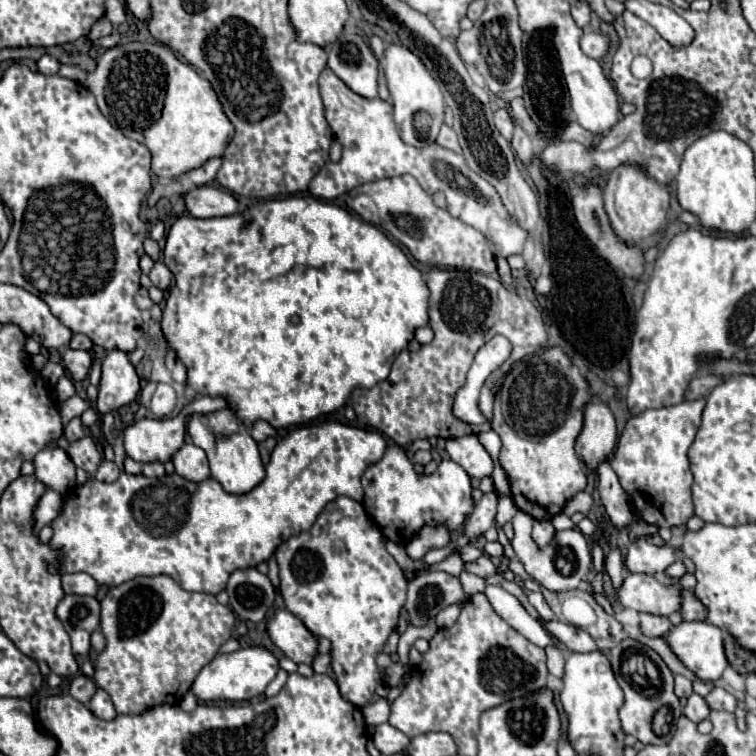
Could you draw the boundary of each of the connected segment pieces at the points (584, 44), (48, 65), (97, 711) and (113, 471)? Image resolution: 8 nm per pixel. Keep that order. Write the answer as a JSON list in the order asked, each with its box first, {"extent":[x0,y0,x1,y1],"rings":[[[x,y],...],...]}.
[{"extent":[581,31,607,57],"rings":[[[585,31],[583,37],[581,37],[581,51],[587,55],[587,57],[603,57],[607,53],[607,37],[601,35],[601,33],[593,33],[593,31]]]},{"extent":[37,55,61,75],"rings":[[[43,55],[43,57],[37,61],[37,67],[39,67],[39,71],[45,73],[45,75],[55,75],[55,73],[59,71],[61,63],[59,63],[55,57],[51,57],[51,55]]]},{"extent":[89,689,117,721],"rings":[[[97,689],[95,695],[91,697],[91,701],[89,701],[89,711],[91,711],[95,717],[103,719],[103,721],[111,721],[111,719],[117,715],[117,713],[115,713],[115,707],[113,707],[113,703],[111,703],[111,699],[109,699],[109,695],[107,695],[103,689]]]},{"extent":[95,461,119,483],"rings":[[[103,461],[101,465],[99,465],[99,471],[95,473],[95,477],[99,479],[99,481],[105,481],[105,483],[113,483],[113,481],[117,481],[117,477],[119,477],[119,467],[113,463],[113,461]]]}]

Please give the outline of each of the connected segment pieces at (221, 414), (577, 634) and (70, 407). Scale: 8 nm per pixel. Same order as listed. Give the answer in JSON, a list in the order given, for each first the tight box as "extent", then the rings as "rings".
[{"extent":[187,407,265,495],"rings":[[[229,407],[215,411],[215,413],[209,413],[207,419],[209,419],[209,425],[203,425],[199,421],[199,415],[193,415],[189,419],[187,431],[191,435],[191,441],[207,453],[211,477],[215,481],[219,481],[227,493],[233,493],[233,495],[249,493],[265,477],[265,467],[261,463],[255,439],[251,437],[249,429],[235,417],[235,413]]]},{"extent":[543,621,597,653],"rings":[[[551,621],[551,623],[543,623],[561,643],[565,643],[569,647],[569,651],[573,653],[591,653],[597,651],[597,645],[593,641],[593,637],[579,627],[561,623],[561,621]]]},{"extent":[59,395,89,425],"rings":[[[73,395],[73,397],[65,399],[65,401],[61,401],[61,403],[59,403],[59,413],[61,413],[63,423],[67,425],[73,417],[79,417],[87,407],[89,407],[87,401],[83,401],[83,399],[77,397],[77,395]]]}]

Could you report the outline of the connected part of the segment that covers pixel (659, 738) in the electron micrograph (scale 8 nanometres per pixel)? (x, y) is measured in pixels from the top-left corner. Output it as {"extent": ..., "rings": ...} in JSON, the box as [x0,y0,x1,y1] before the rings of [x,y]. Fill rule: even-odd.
{"extent":[617,657,681,745],"rings":[[[653,657],[651,661],[653,661],[653,665],[659,669],[659,681],[647,677],[647,685],[643,687],[641,693],[639,693],[637,689],[633,689],[633,687],[623,679],[621,673],[617,673],[617,681],[619,681],[619,685],[621,685],[623,693],[625,693],[625,703],[623,703],[621,709],[619,709],[619,717],[621,717],[623,731],[635,735],[641,743],[645,743],[645,745],[665,745],[665,743],[669,743],[669,741],[673,739],[673,735],[675,735],[677,721],[679,721],[679,717],[681,717],[681,705],[679,705],[677,695],[673,693],[673,673],[669,671],[669,667],[667,667],[663,661],[655,659],[655,657]],[[659,719],[663,719],[663,721],[661,721],[661,727],[655,727],[655,723],[659,723]]]}

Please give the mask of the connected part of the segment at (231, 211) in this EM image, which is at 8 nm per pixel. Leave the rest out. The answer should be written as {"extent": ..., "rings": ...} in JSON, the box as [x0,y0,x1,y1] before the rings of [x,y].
{"extent":[185,187,239,219],"rings":[[[197,187],[185,195],[187,211],[193,217],[207,219],[207,217],[225,217],[239,213],[237,199],[219,187]]]}

